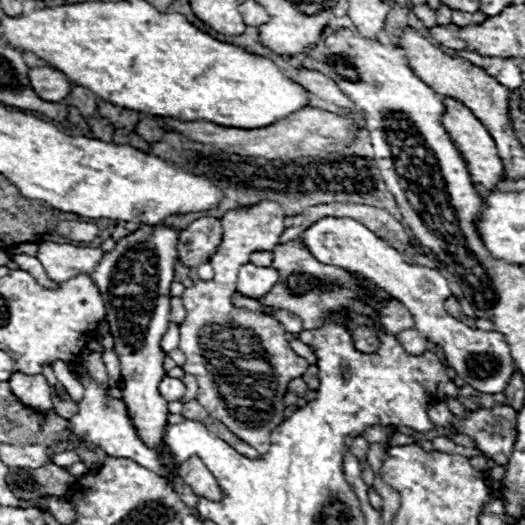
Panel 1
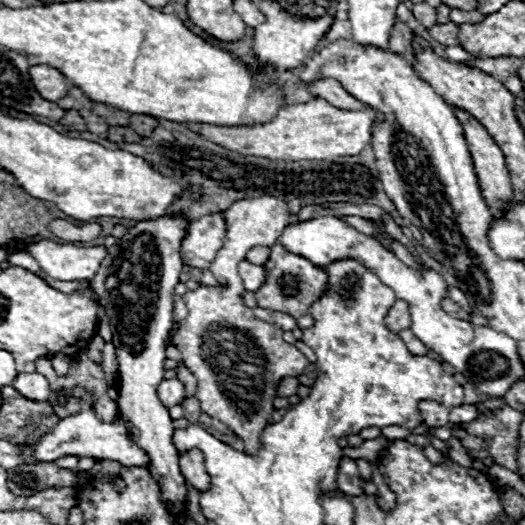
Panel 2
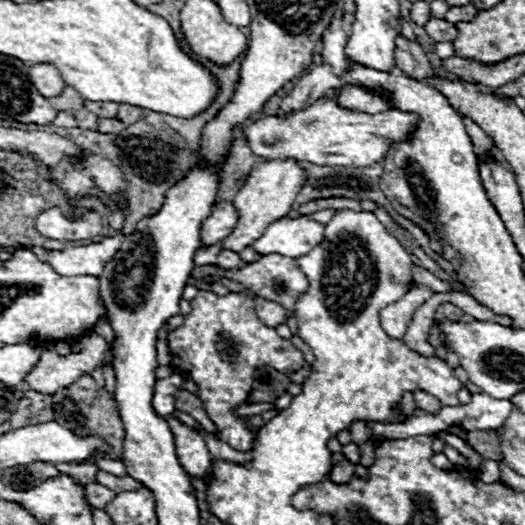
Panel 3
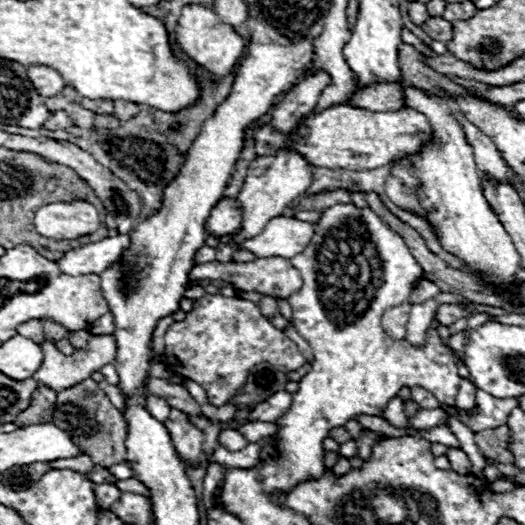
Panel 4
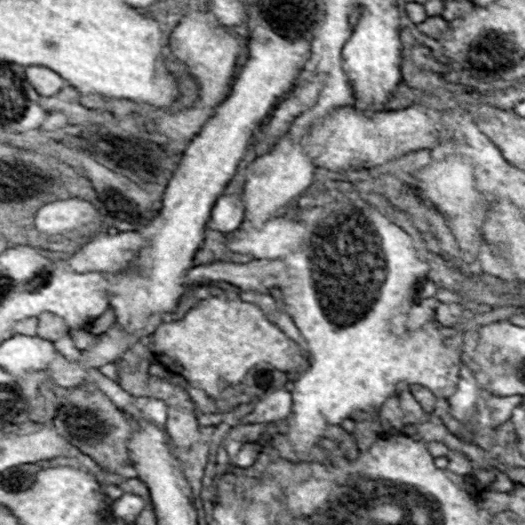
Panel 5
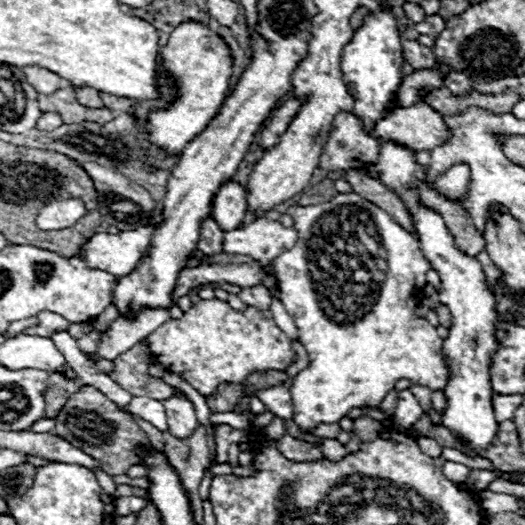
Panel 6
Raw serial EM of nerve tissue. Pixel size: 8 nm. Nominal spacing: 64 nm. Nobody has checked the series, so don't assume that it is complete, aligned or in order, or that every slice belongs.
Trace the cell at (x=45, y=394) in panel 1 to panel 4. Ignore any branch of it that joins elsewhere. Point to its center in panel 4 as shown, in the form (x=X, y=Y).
(x=60, y=372)

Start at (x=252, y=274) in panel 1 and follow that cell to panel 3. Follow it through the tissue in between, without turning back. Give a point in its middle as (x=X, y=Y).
(x=230, y=261)

